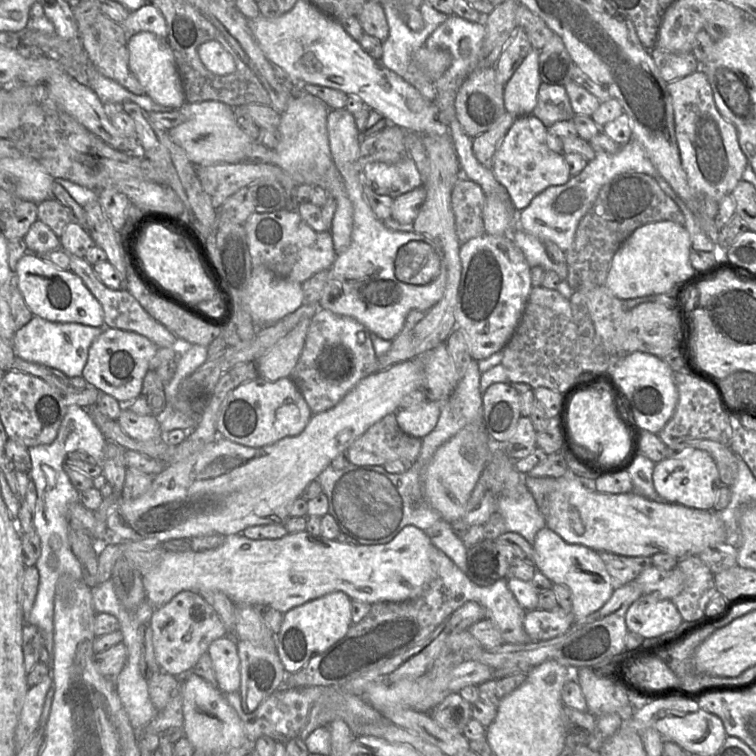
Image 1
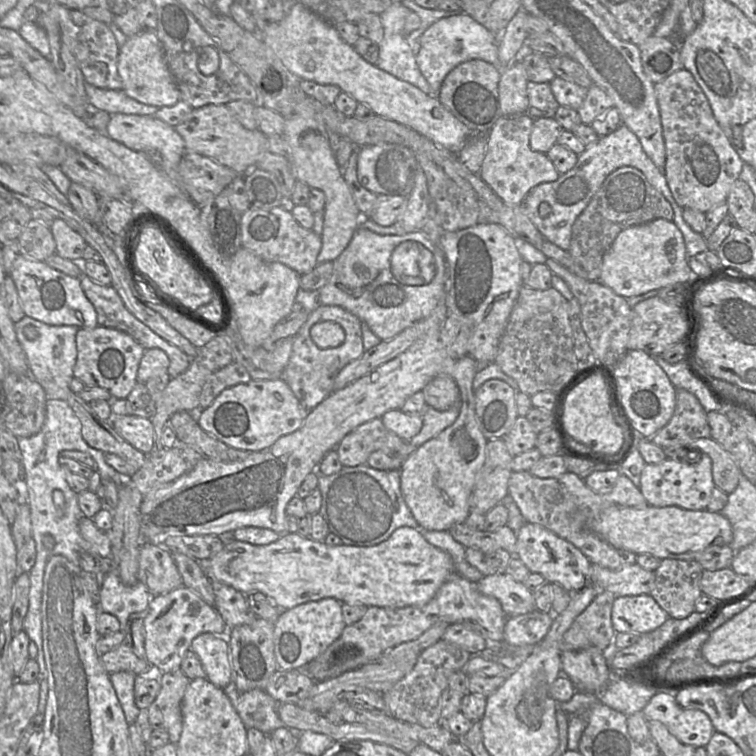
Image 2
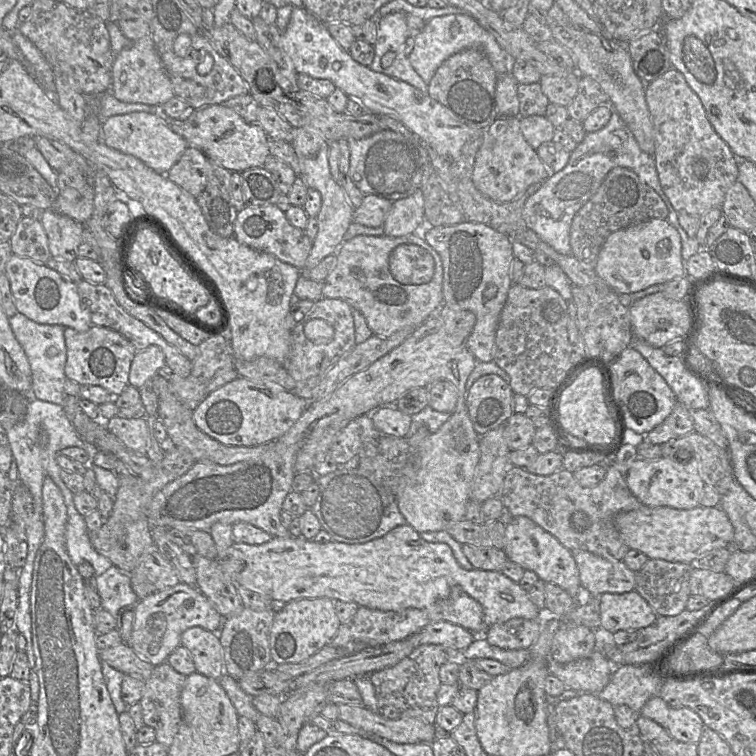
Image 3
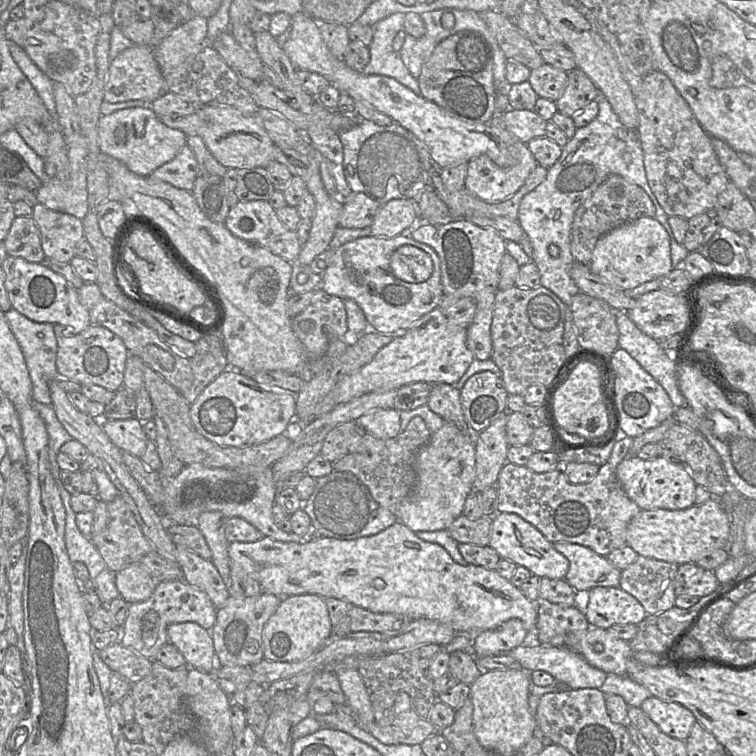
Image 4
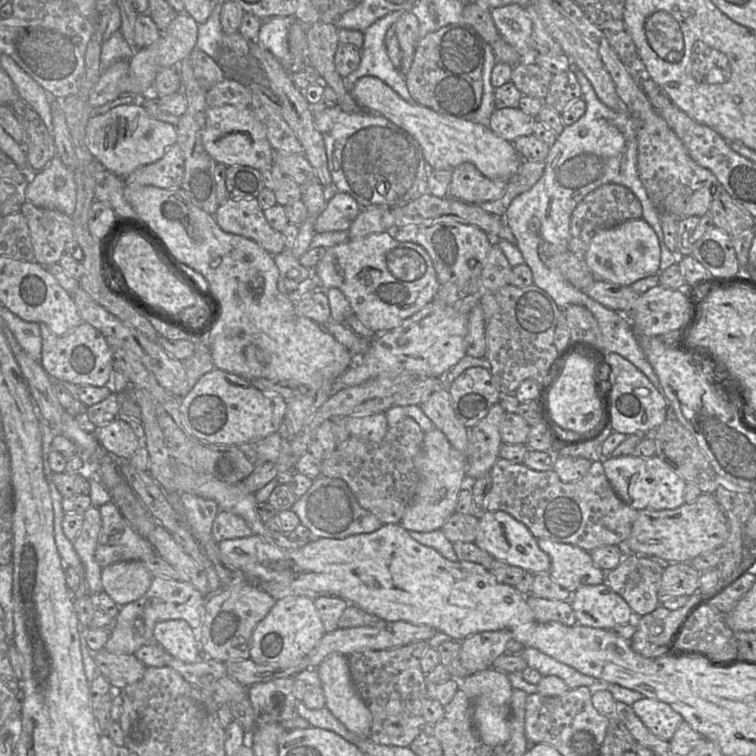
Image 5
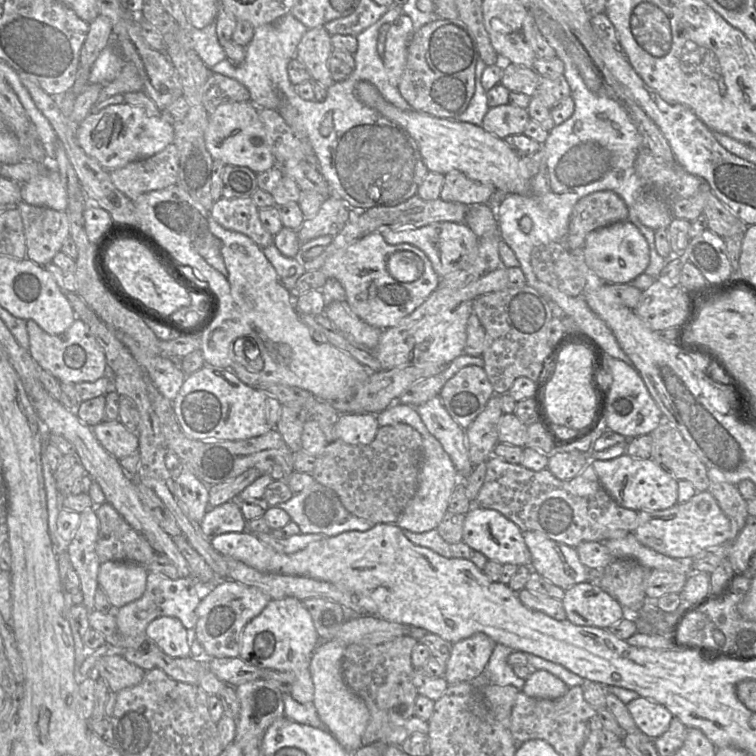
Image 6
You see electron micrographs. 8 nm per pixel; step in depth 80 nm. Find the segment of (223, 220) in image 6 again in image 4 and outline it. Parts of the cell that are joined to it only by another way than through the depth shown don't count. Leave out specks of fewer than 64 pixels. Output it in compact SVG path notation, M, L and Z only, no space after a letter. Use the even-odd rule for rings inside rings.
M268 201L238 202L230 208L224 226L235 237L260 245L288 262L297 260L303 246L300 244L296 232L289 230L279 220L276 210L271 207Z

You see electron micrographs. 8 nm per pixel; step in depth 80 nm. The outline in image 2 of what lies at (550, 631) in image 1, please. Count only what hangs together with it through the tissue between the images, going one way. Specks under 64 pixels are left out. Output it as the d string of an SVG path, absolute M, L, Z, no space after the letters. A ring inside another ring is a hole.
M538 610L508 618L503 642L507 646L534 646L546 636L553 619L553 613Z

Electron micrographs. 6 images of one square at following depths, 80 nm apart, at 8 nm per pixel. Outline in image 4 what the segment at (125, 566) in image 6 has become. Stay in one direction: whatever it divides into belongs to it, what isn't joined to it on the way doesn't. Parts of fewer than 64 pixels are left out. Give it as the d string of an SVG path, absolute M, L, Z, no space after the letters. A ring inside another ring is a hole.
M132 563L116 572L115 584L120 598L129 604L147 600L157 582L142 563Z

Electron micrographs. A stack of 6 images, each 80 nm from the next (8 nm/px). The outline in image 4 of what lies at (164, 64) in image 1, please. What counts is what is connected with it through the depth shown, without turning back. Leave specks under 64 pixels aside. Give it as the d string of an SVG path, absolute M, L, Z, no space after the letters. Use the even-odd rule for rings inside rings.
M133 44L110 62L104 86L103 101L120 103L130 100L141 100L151 103L166 91L168 89L163 73L155 60L153 47Z

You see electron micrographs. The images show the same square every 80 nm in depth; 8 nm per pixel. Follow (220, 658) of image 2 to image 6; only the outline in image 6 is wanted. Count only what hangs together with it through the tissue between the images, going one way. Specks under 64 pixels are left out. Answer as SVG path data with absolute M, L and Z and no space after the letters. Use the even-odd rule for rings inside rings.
M163 616L154 619L147 626L145 636L169 656L191 657L188 629L178 618Z

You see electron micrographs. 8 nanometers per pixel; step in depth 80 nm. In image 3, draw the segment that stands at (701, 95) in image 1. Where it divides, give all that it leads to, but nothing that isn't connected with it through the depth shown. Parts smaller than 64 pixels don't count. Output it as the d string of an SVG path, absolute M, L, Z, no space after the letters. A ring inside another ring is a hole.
M672 69L646 84L645 98L655 138L653 158L662 190L672 207L677 212L685 211L695 216L721 207L727 191L737 181L739 159L711 125L699 96L688 85L683 74Z

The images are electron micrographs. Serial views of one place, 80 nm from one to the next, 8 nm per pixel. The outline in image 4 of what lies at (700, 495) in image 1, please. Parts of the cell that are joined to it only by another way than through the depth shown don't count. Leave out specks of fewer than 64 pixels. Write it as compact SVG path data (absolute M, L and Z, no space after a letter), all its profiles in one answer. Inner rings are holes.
M628 456L619 463L615 472L625 494L640 510L682 510L695 505L696 482L682 465L663 456L652 460Z

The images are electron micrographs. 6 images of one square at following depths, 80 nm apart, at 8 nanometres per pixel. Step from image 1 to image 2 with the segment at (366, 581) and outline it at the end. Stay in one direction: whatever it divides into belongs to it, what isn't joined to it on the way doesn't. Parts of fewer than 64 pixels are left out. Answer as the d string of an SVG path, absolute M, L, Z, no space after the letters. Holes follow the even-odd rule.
M400 527L387 540L369 547L328 545L324 541L315 541L296 532L281 534L278 540L266 545L253 545L231 538L214 557L198 562L210 581L217 580L243 594L261 592L278 608L287 610L329 597L341 603L367 607L421 606L428 603L442 584L456 572L451 556L430 544L420 529Z

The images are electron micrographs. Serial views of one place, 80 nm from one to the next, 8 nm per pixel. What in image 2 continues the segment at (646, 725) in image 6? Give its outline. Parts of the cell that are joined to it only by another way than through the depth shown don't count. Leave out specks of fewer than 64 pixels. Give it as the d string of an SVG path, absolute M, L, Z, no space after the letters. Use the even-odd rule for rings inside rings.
M659 690L641 711L647 721L658 721L682 744L704 747L715 732L707 714L700 710L682 708L675 700L674 692Z

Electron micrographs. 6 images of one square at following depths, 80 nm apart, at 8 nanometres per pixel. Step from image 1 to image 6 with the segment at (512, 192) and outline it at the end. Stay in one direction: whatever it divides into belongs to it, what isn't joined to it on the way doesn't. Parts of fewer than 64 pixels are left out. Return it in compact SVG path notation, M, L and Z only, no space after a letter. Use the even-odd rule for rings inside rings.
M452 171L445 175L439 198L472 205L488 203L495 192L496 190L489 185L475 182L459 171Z

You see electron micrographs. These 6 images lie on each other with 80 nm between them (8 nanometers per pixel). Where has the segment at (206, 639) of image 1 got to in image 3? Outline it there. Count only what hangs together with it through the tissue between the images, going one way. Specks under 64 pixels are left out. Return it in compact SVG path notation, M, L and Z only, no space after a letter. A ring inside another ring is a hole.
M183 582L139 600L133 611L132 634L128 645L154 667L166 663L169 655L181 646L184 631L201 627L213 632L219 628L221 618L224 618L201 591Z

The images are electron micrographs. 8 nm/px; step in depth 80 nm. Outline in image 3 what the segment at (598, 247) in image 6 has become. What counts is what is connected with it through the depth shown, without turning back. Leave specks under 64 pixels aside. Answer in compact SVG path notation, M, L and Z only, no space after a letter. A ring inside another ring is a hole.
M649 219L612 233L599 251L594 270L612 290L626 295L685 276L681 250L681 237L667 219Z

